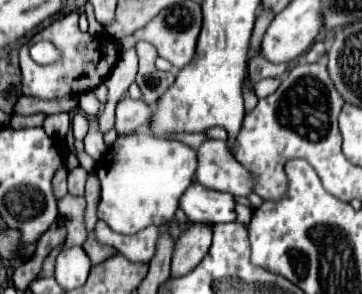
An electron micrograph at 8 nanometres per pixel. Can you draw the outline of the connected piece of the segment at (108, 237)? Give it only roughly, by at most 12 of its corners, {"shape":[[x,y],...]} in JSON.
{"shape":[[98,221],[96,235],[128,261],[150,263],[160,231],[120,235]]}

